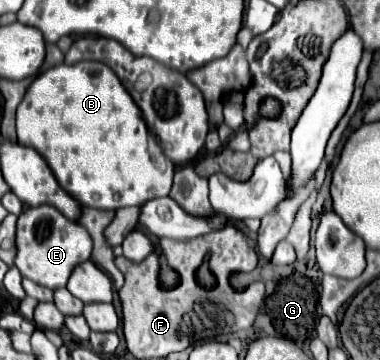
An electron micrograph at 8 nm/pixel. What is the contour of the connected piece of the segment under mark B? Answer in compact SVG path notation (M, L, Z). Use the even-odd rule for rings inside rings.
M83 61L77 65L55 65L43 71L27 89L17 107L17 139L19 145L33 147L57 175L61 187L81 201L85 207L119 209L145 205L151 199L167 197L173 185L171 161L167 169L157 169L147 153L147 125L139 107L121 85L119 77L99 61Z

